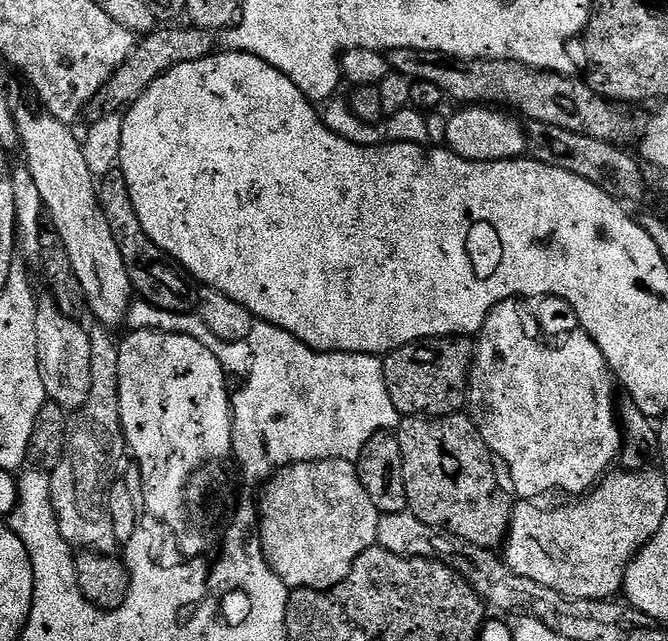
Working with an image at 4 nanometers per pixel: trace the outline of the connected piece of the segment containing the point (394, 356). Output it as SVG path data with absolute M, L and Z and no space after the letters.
M437 338L431 342L408 344L390 352L382 360L390 402L404 418L443 418L457 415L465 407L470 391L470 369L474 344L468 338Z

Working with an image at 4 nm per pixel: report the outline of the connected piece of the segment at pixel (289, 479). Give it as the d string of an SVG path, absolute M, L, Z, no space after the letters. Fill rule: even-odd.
M315 460L312 464L289 464L286 468L281 468L276 475L271 477L268 489L264 492L264 497L258 501L258 539L263 545L264 555L267 558L268 565L276 571L278 578L289 590L298 588L313 588L316 592L326 592L328 589L338 586L350 574L357 558L376 544L376 535L378 534L378 522L382 513L370 502L370 494L362 486L360 476L356 473L355 463L351 460Z

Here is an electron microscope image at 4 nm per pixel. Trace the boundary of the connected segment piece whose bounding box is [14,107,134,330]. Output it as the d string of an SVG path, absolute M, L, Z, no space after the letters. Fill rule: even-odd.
M17 107L16 133L20 135L19 147L24 148L23 163L34 178L34 186L38 186L38 194L42 194L44 211L47 219L52 219L51 227L65 244L65 252L69 256L69 265L74 268L78 280L85 291L87 311L96 315L95 323L109 330L116 330L128 318L128 305L134 299L132 279L126 274L126 266L122 262L122 254L118 254L118 242L114 242L114 234L110 234L110 226L106 222L106 214L100 208L97 181L90 174L90 166L86 166L84 145L72 133L73 129L62 124L43 111L31 112L28 108Z

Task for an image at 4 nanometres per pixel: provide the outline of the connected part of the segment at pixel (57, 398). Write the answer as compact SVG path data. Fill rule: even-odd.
M52 298L41 299L38 307L38 346L40 347L40 373L45 397L65 410L80 410L91 392L91 338L80 329L75 320L63 315Z

